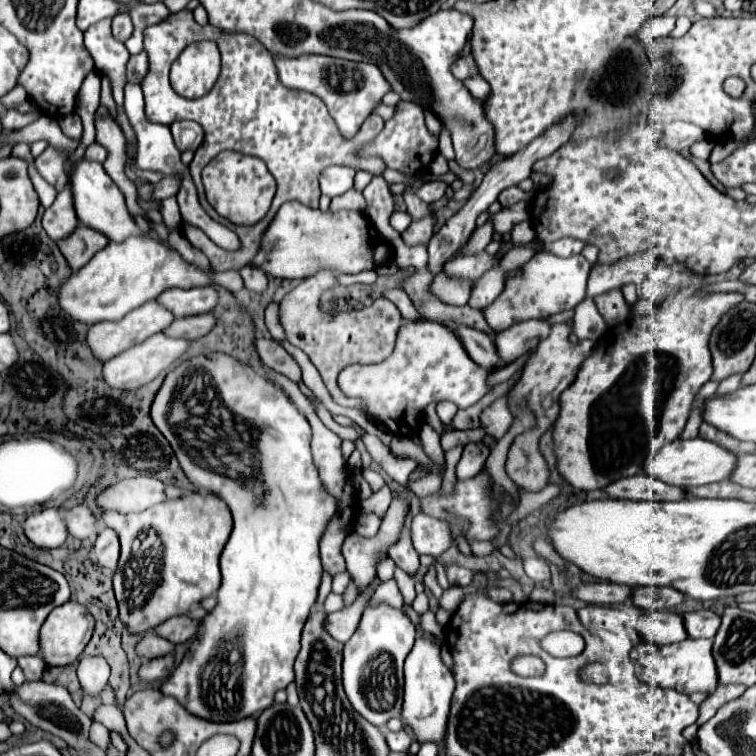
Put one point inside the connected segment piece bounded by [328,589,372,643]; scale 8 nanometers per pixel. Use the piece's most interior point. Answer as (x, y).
(342, 624)

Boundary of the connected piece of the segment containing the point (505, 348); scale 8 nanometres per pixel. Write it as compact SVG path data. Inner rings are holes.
M530 319L496 333L494 347L500 361L512 363L518 357L526 355L530 349L538 345L540 339L544 339L544 335L548 335L548 329L550 325L544 319Z

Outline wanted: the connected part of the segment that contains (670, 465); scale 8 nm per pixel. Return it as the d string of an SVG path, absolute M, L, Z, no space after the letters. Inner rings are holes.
M696 437L696 439L688 439L688 441L678 439L672 445L666 445L656 457L648 457L648 461L644 463L644 471L648 475L652 475L654 479L660 479L664 483L686 489L686 487L698 487L698 485L708 485L708 483L728 479L736 469L736 461L738 461L736 453L724 449L722 445L718 445L714 441Z

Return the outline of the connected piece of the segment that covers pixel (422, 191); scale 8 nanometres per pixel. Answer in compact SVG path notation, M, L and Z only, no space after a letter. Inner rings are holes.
M432 181L432 183L424 183L422 187L418 187L416 195L424 203L434 203L444 195L444 191L446 191L446 183L444 181Z

